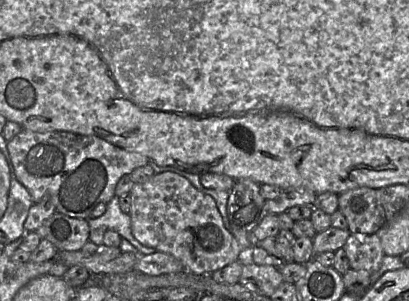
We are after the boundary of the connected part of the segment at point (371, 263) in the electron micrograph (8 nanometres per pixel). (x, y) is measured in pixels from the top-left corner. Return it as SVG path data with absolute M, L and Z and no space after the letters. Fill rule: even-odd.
M350 233L343 249L350 268L374 274L379 270L384 257L381 241L376 234L354 235Z

